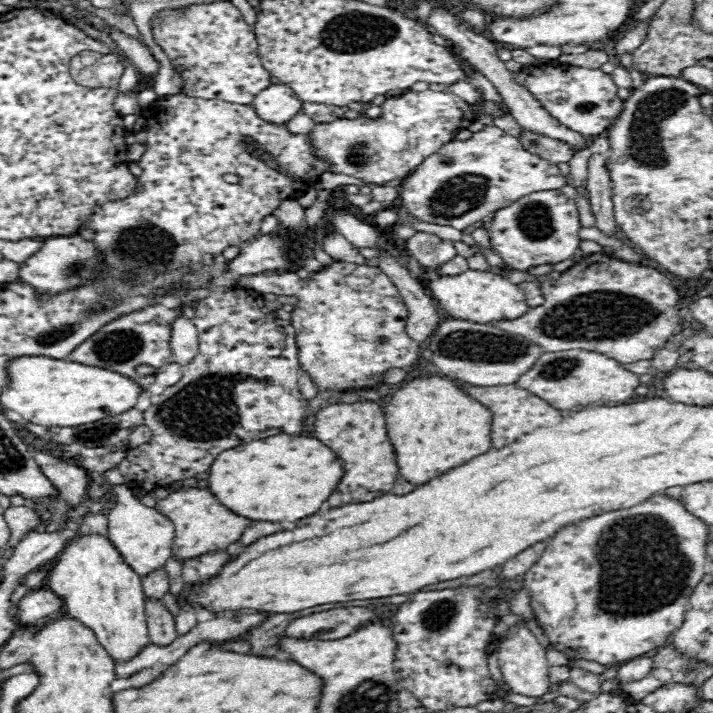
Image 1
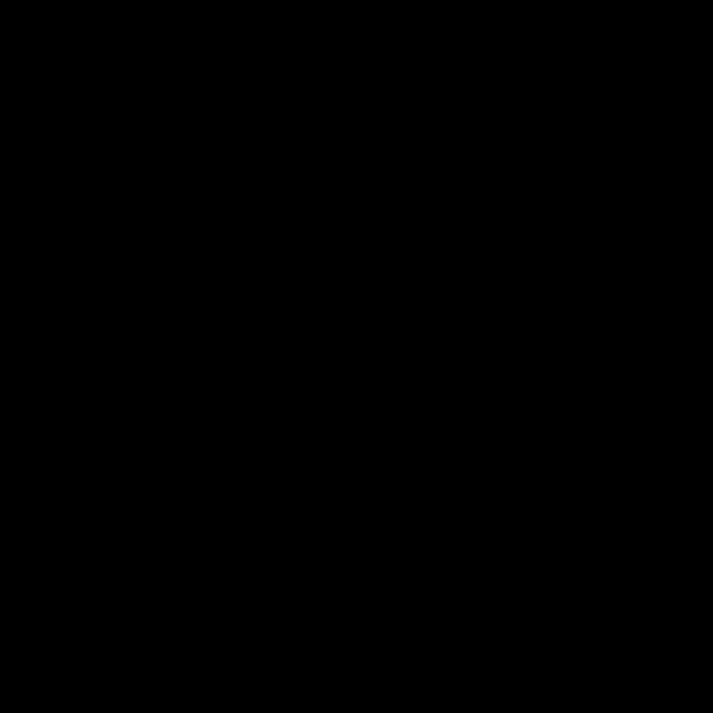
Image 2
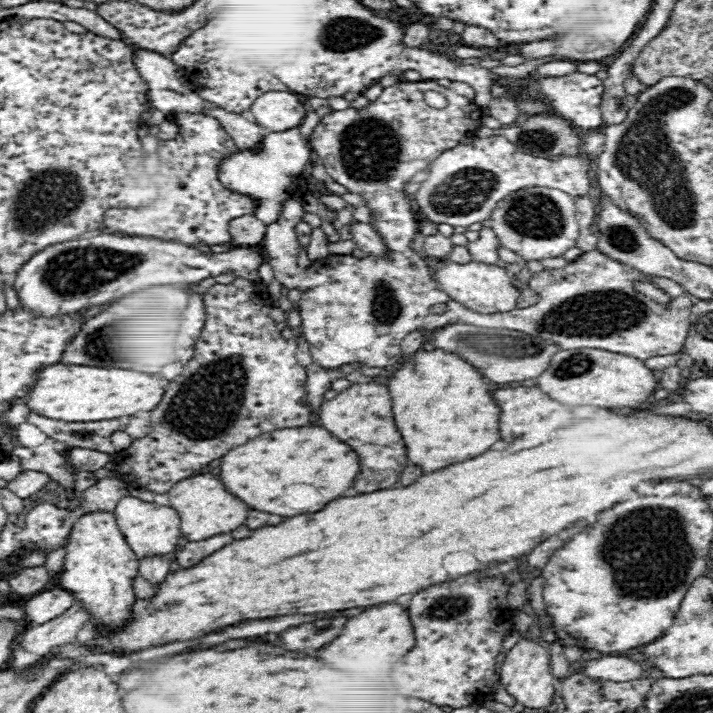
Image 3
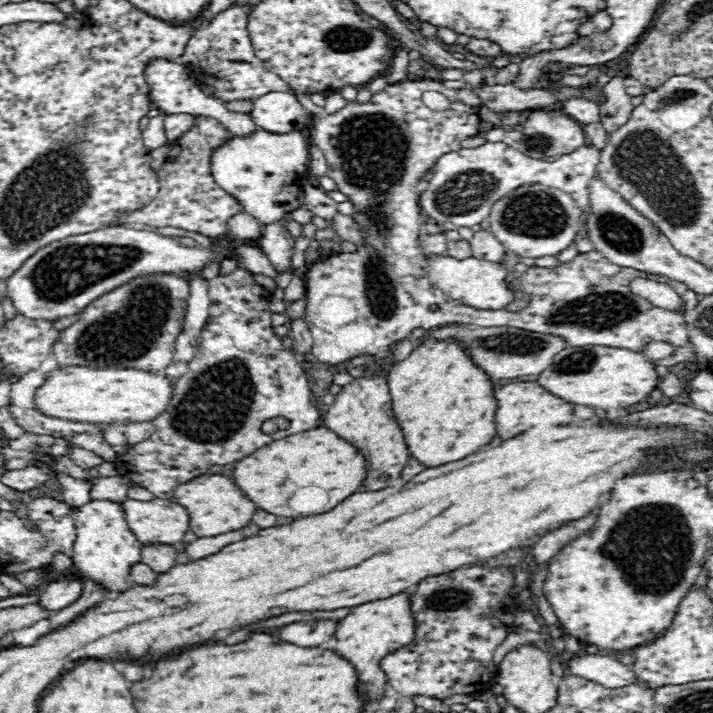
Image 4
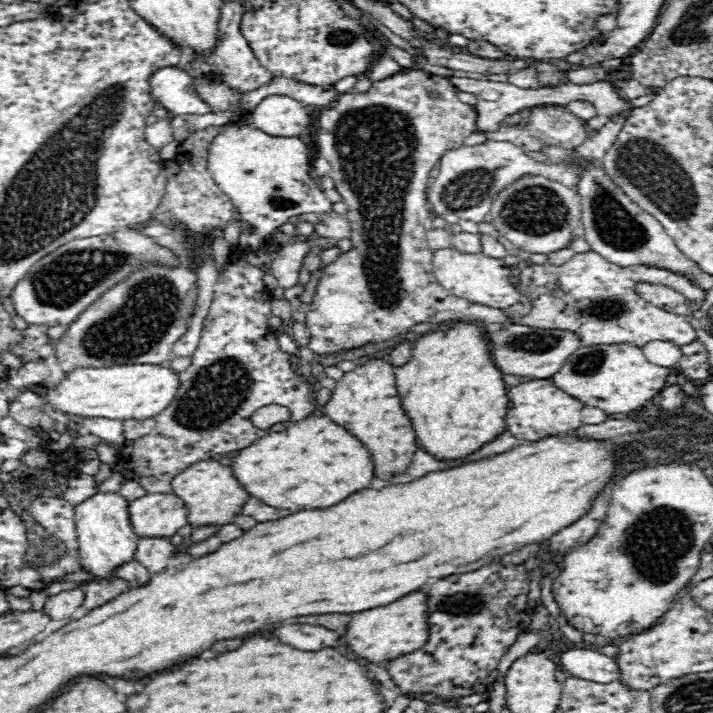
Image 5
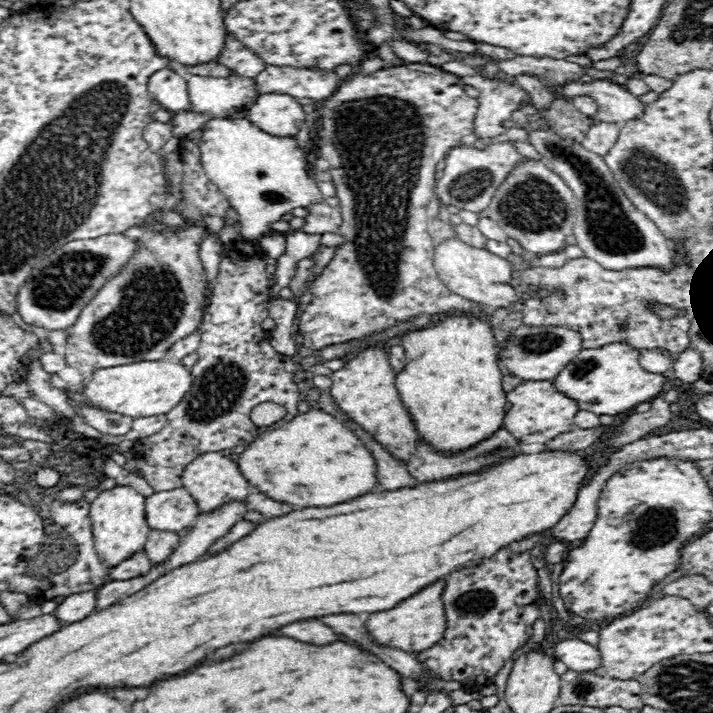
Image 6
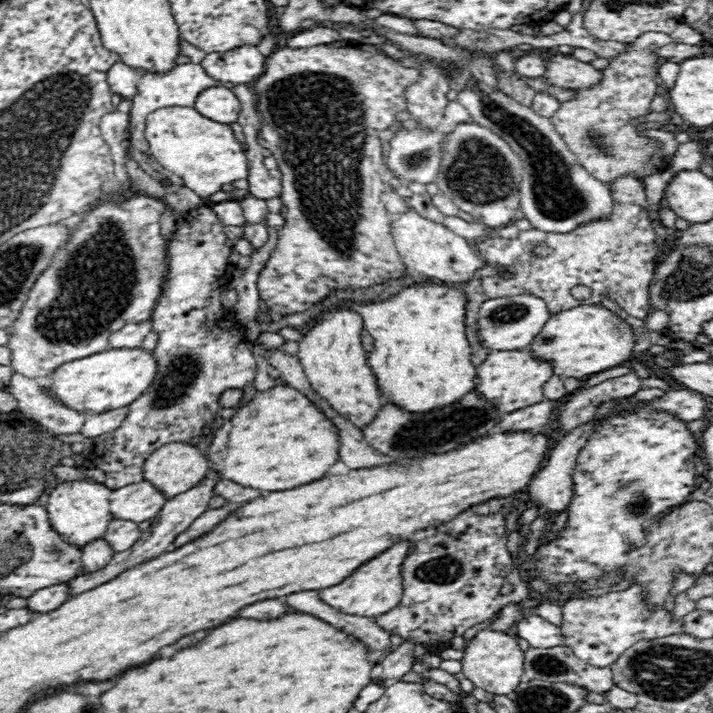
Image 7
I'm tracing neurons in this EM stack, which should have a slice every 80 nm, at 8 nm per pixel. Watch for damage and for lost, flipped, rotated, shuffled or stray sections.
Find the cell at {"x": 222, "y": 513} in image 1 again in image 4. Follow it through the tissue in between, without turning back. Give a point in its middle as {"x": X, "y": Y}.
{"x": 216, "y": 506}

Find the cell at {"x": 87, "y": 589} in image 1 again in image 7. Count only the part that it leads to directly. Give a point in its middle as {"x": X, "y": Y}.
{"x": 81, "y": 510}

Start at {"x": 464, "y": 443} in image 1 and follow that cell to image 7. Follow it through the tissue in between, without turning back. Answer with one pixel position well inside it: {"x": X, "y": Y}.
{"x": 423, "y": 359}

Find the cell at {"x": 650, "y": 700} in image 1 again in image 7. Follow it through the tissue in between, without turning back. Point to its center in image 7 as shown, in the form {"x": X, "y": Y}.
{"x": 677, "y": 680}

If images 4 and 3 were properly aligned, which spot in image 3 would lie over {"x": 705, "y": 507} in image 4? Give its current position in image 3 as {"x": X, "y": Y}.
{"x": 708, "y": 509}

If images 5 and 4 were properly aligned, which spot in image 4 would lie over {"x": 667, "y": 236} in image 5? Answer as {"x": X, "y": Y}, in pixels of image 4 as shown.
{"x": 668, "y": 237}

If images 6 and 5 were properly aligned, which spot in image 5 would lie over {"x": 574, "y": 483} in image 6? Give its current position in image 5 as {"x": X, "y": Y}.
{"x": 583, "y": 482}

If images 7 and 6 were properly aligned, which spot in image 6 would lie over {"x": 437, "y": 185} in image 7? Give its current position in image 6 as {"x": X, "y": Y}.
{"x": 488, "y": 209}

